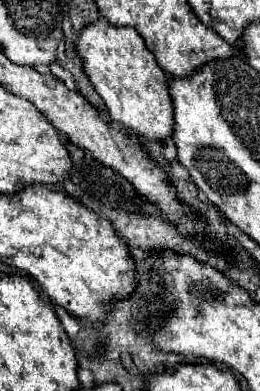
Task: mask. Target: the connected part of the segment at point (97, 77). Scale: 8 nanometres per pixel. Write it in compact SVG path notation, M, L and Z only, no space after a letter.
M106 19L82 29L76 41L84 59L84 71L104 99L110 117L140 137L166 141L174 131L174 103L168 89L168 75L160 69L144 39L132 27L112 27Z

